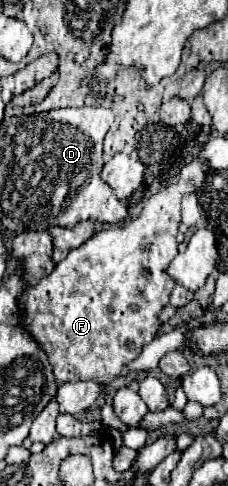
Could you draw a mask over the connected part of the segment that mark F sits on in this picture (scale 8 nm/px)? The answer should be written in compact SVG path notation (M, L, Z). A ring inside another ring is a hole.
M198 160L186 164L178 174L180 180L154 194L136 218L122 226L96 232L90 240L74 248L62 262L58 262L50 276L24 290L20 298L24 326L46 350L48 360L54 366L54 378L58 386L64 382L90 378L108 384L120 374L128 360L140 354L144 344L154 340L160 328L158 314L168 304L168 296L174 288L174 280L166 274L166 268L178 254L176 232L180 224L180 198L188 192L196 192L208 174L212 174L212 168Z

